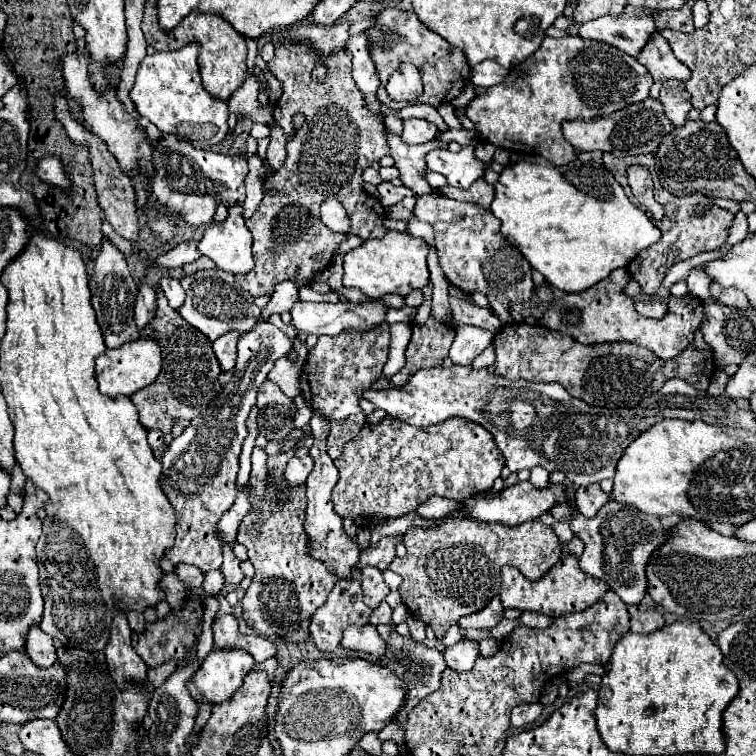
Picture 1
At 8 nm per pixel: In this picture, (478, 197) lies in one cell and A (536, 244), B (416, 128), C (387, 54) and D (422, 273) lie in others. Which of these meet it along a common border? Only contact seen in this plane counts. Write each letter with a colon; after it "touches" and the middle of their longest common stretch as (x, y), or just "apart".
A: touches (492, 199)
B: apart
C: apart
D: apart

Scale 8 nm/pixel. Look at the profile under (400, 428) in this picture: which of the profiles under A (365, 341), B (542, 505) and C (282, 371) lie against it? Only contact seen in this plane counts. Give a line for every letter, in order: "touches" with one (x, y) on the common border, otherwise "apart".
A: touches (350, 440)
B: touches (482, 493)
C: apart

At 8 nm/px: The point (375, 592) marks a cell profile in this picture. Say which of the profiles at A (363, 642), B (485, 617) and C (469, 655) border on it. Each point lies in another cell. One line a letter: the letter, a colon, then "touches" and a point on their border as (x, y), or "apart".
A: apart
B: apart
C: apart

